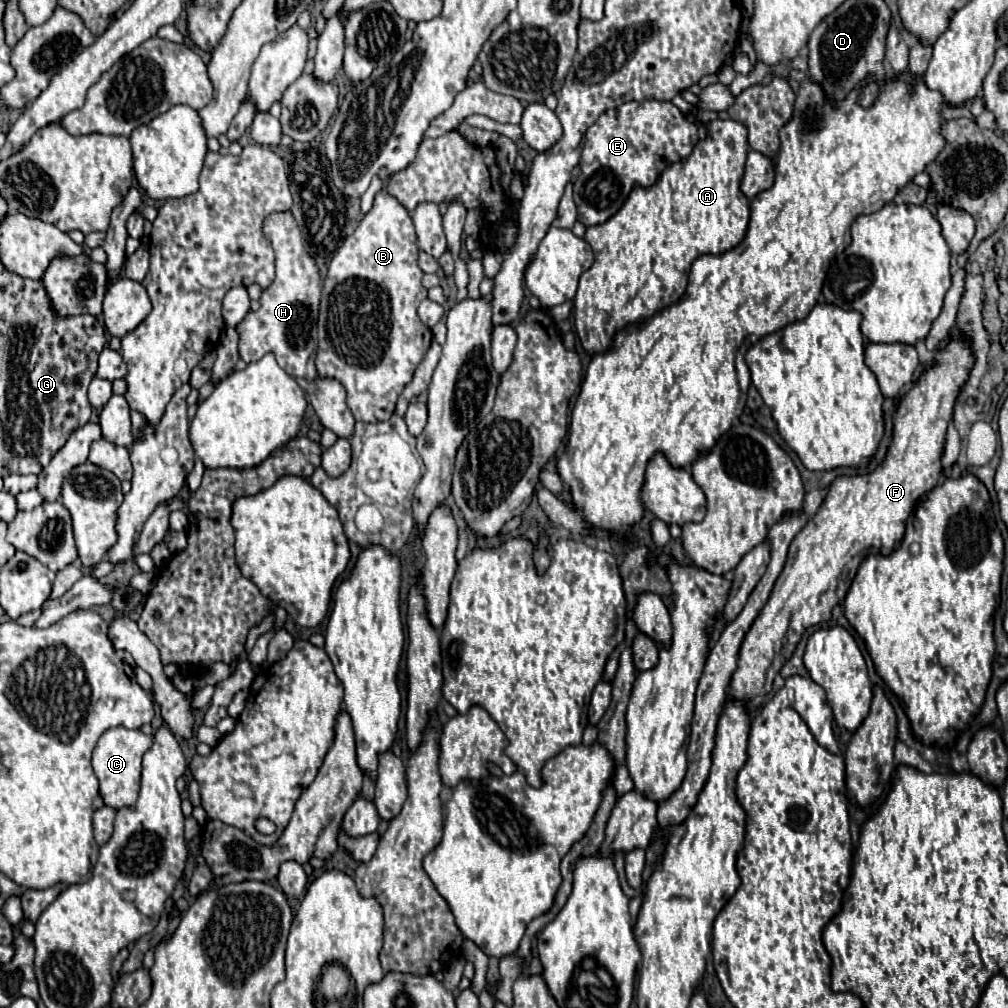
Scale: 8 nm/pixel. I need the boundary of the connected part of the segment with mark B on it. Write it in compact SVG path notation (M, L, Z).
M381 190L375 198L373 210L363 216L357 230L345 238L329 264L327 278L323 280L321 308L319 308L319 348L317 372L321 378L335 378L347 390L347 406L359 422L385 422L395 412L395 402L405 384L411 382L417 364L423 360L431 346L433 334L419 320L417 308L427 298L421 284L421 268L417 266L417 244L411 214Z

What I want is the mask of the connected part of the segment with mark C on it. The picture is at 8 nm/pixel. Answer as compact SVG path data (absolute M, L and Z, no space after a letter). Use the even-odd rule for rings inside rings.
M115 726L103 732L93 752L93 770L95 776L99 778L99 792L107 806L119 810L123 806L133 806L133 802L137 802L141 770L143 770L141 758L151 746L153 746L153 736L147 736L141 730L127 730L123 726Z

